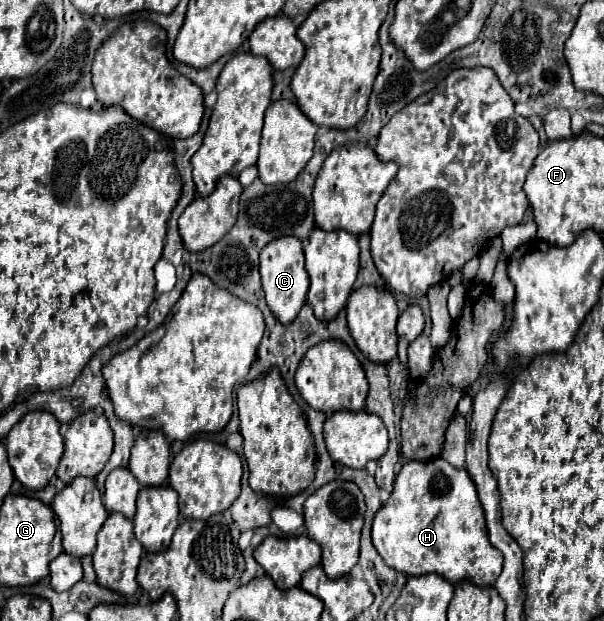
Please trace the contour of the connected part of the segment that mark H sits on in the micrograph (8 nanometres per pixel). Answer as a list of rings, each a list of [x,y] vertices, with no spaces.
[[[442,457],[430,461],[404,463],[400,473],[396,475],[394,489],[386,505],[382,505],[382,509],[374,515],[372,543],[378,549],[384,563],[404,575],[440,573],[454,585],[458,581],[472,581],[474,585],[488,587],[494,585],[496,577],[502,571],[502,553],[496,551],[488,539],[484,509],[480,505],[472,477],[466,469],[458,469]]]

